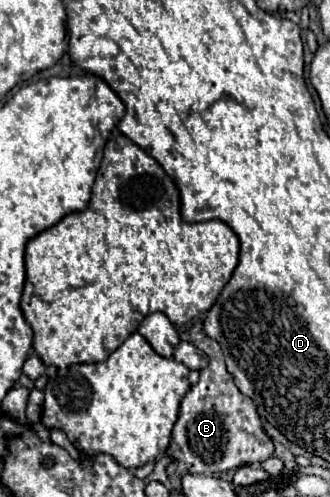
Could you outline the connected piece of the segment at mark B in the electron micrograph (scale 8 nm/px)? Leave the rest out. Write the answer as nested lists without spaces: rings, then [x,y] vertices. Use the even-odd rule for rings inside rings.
[[[202,321],[194,323],[190,337],[192,343],[208,355],[210,363],[200,371],[198,385],[190,387],[180,403],[180,421],[184,423],[184,431],[174,431],[170,445],[170,457],[178,459],[178,473],[218,473],[254,461],[262,463],[274,453],[274,445],[262,429],[254,403],[236,387],[232,375],[226,371],[220,345],[204,333]]]

